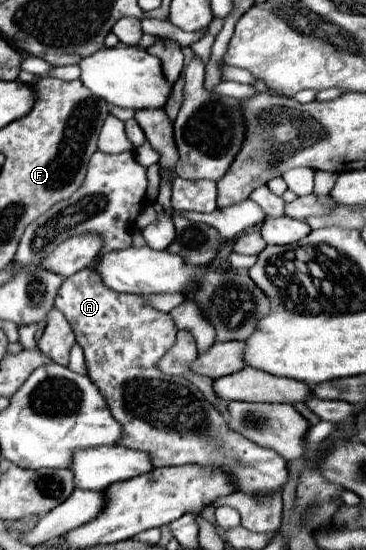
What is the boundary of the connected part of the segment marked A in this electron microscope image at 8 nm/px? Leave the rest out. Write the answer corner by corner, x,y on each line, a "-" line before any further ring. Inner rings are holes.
83,268
63,282
63,286
59,288
59,296
55,298
55,308
61,310
67,322
73,326
77,342
85,350
85,366
89,378
105,396
115,420
123,424
125,436
121,440
121,446
149,452
155,468
181,466
191,462
203,466
223,466
223,470
229,472
231,482
237,484
241,492
273,492
285,486
287,466
275,450
257,446
239,432
231,430
225,418
213,408
213,404
205,400
201,390
195,388
187,378
167,376
155,368
157,360
169,350
169,346
177,342
177,326
167,312
151,308
137,294
121,294
107,288
93,268

